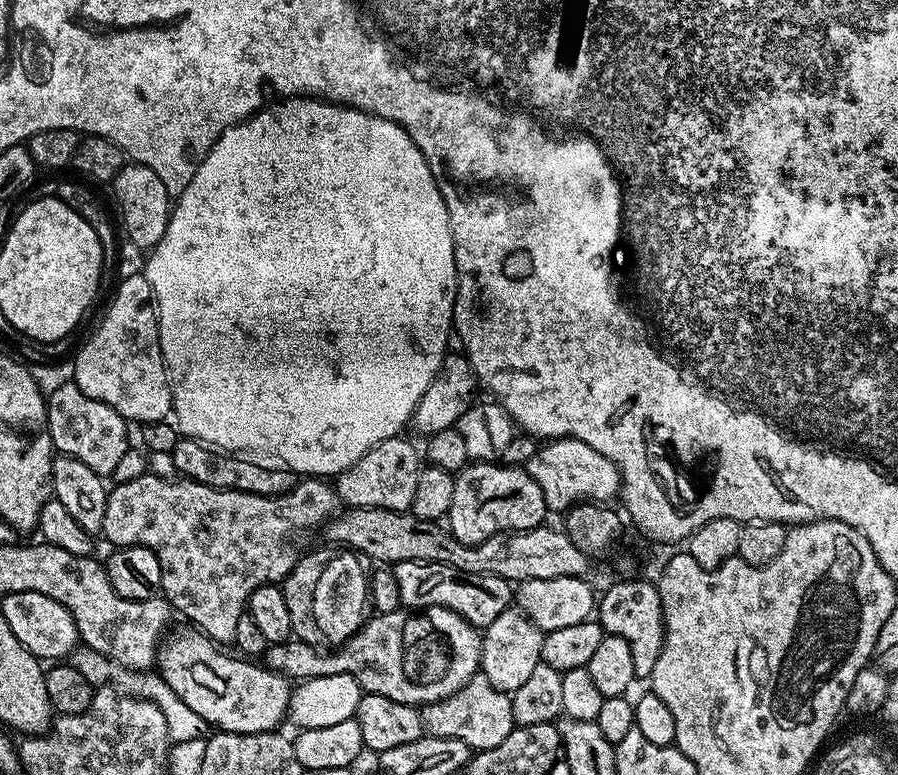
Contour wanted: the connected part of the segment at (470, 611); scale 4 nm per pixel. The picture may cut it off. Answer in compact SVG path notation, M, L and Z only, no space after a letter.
M407 560L395 565L394 571L398 578L400 603L405 609L449 608L450 611L460 615L463 620L469 620L475 628L481 630L487 628L490 622L494 622L494 618L498 618L498 614L505 612L514 600L513 585L494 574L470 574L457 568L451 568L449 564L429 564L423 560Z

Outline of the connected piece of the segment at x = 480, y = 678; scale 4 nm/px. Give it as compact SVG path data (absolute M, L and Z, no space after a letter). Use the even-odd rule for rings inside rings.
M483 674L473 676L466 686L462 686L462 690L450 694L450 698L423 705L420 717L427 735L458 738L466 742L468 748L482 752L502 746L512 729L517 727L511 695L498 690Z

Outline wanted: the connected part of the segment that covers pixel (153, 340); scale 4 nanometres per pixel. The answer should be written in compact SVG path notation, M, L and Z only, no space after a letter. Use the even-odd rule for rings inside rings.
M142 274L128 276L116 288L96 333L79 345L76 356L76 376L74 383L82 394L98 402L106 402L119 416L129 422L140 420L141 425L155 420L163 420L172 410L172 386L168 378L168 368L164 365L164 355L160 349L160 324L156 320L156 306L152 299L150 282Z

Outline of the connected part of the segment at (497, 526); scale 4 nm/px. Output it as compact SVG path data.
M472 462L455 473L454 499L446 517L446 527L458 542L477 544L499 532L525 532L539 528L549 515L542 489L523 467L503 462Z

